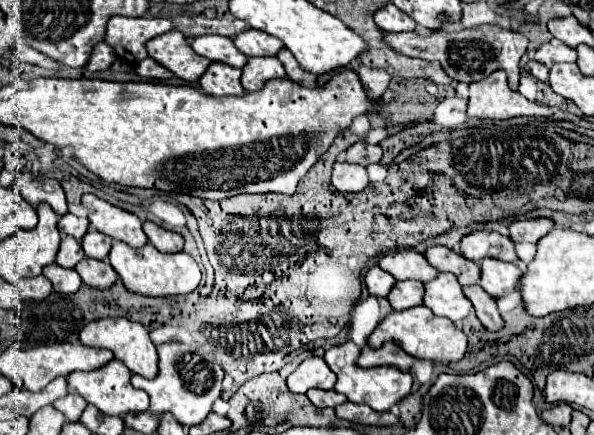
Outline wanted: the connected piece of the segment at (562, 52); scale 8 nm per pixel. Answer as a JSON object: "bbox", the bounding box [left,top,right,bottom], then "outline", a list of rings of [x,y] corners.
{"bbox":[534,39,576,67],"outline":[[[552,39],[552,41],[548,41],[536,49],[534,59],[544,63],[546,67],[550,67],[552,63],[564,63],[564,61],[572,63],[572,61],[576,61],[576,51],[568,45],[562,45],[562,41]]]}

